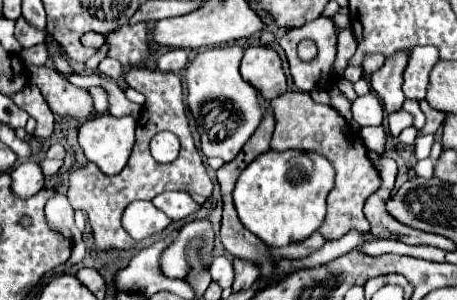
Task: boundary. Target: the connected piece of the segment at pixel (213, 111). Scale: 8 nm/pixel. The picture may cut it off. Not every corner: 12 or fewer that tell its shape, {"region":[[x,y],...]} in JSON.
{"region":[[240,46],[186,66],[204,156],[236,158],[268,110]]}

